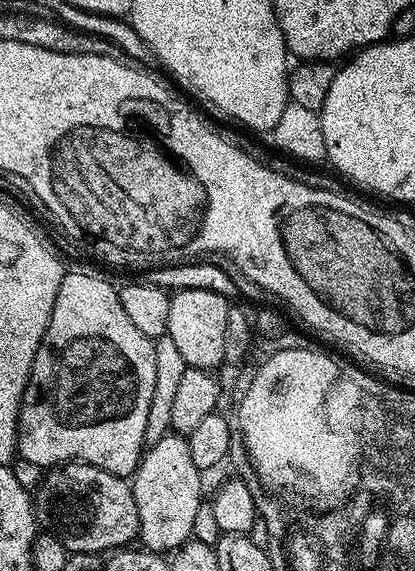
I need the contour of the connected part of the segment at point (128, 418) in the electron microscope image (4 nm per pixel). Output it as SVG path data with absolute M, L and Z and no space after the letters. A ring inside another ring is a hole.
M66 272L59 287L59 295L55 295L55 307L51 311L49 326L33 360L29 382L17 416L17 451L20 460L30 461L42 467L58 467L66 462L85 462L124 478L136 473L137 465L141 462L143 450L146 448L147 411L151 411L152 391L155 390L154 342L154 338L143 335L143 331L138 331L131 323L127 311L123 311L121 294L116 284L113 286L111 282L104 281L93 273Z

